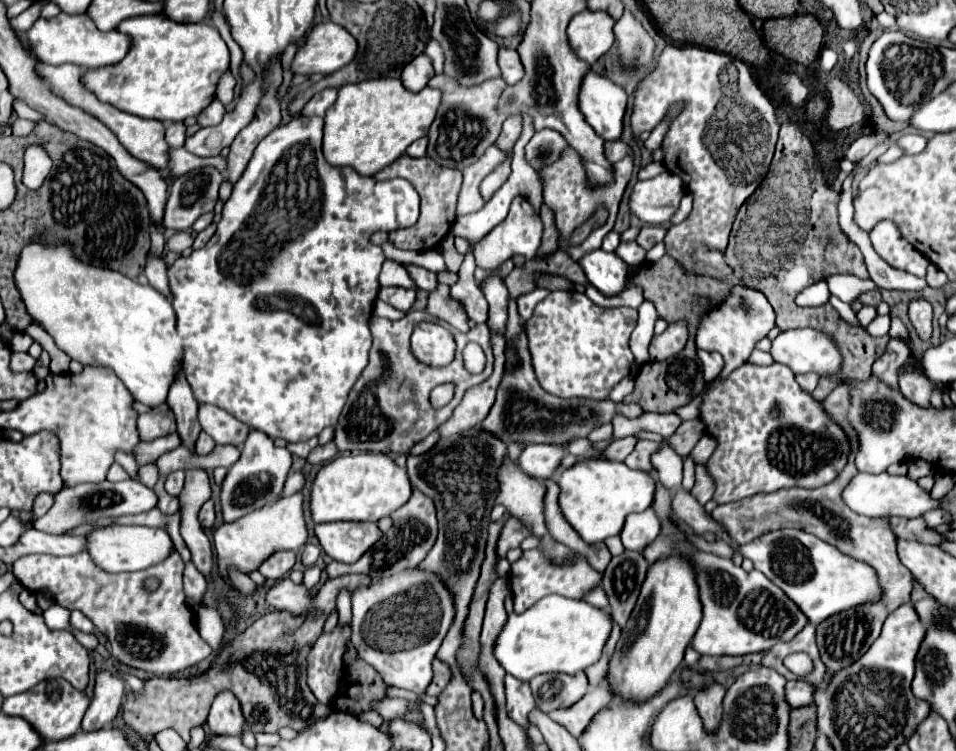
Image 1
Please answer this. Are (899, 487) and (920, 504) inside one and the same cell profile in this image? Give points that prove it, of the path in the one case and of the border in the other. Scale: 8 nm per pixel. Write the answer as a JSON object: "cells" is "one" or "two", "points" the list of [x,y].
{"cells":"one","points":[[910,498]]}

